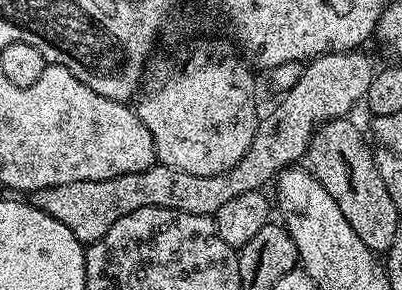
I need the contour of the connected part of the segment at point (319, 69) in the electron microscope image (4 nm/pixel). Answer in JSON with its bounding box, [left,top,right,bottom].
[29,51,377,243]

